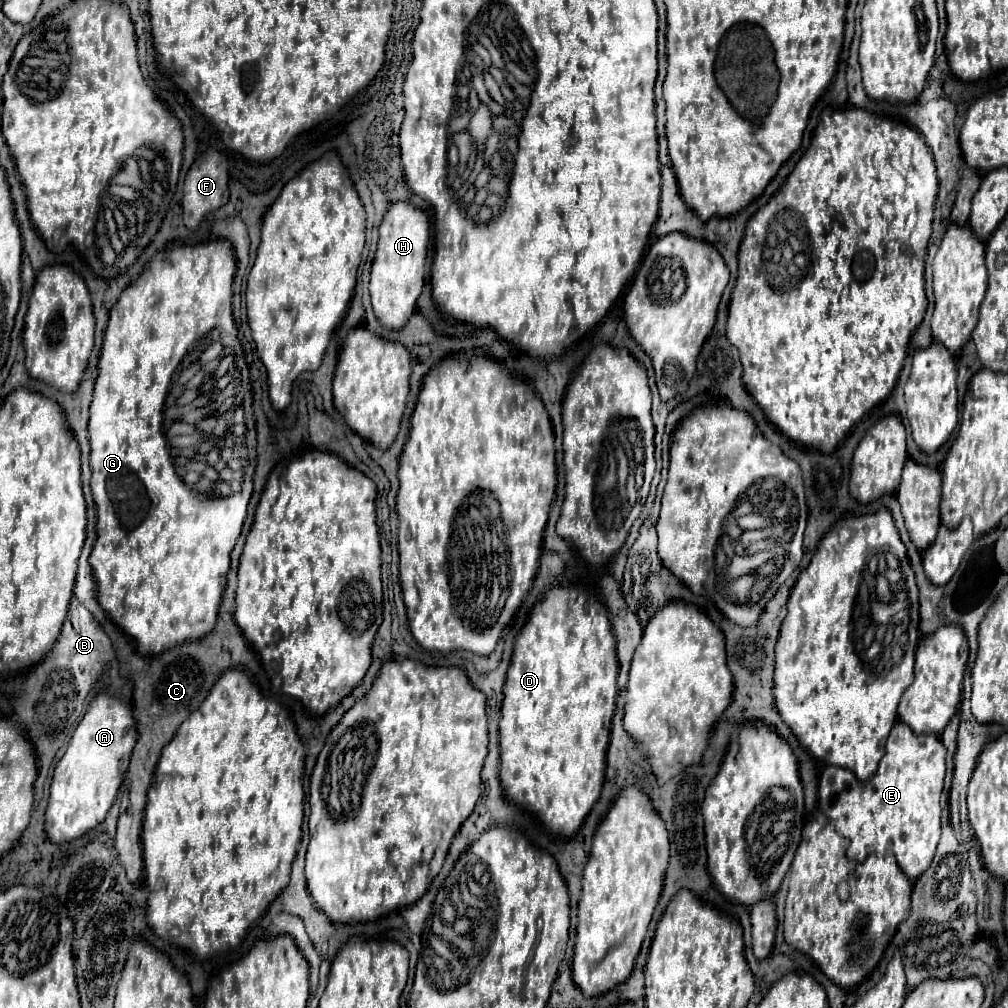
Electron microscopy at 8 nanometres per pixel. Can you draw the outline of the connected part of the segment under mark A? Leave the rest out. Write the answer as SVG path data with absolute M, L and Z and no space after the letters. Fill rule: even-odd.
M98 693L54 769L46 807L46 833L52 843L70 843L104 821L122 785L136 737L136 721L130 705L108 693Z

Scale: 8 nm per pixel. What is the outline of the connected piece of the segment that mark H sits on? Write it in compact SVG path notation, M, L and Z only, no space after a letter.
M394 203L378 229L378 249L372 261L370 277L370 297L378 323L388 329L402 329L410 315L416 311L416 299L424 287L424 267L426 267L426 245L428 245L428 215L416 209L412 203Z

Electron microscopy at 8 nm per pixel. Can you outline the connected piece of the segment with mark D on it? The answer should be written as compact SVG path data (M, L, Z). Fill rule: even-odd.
M554 587L554 589L546 591L546 597L532 609L530 619L526 621L524 629L516 637L512 665L508 669L508 677L504 683L504 701L502 701L502 719L500 719L500 783L510 801L514 801L516 805L538 815L538 819L544 823L544 827L554 835L574 839L578 829L584 823L584 817L590 813L592 805L600 797L600 791L604 785L604 773L606 773L606 749L608 749L608 741L610 741L610 721L614 715L616 699L618 699L616 679L618 679L616 641L614 641L614 633L612 633L612 625L610 625L606 607L598 601L596 595L588 595L586 591L580 591L574 587Z

